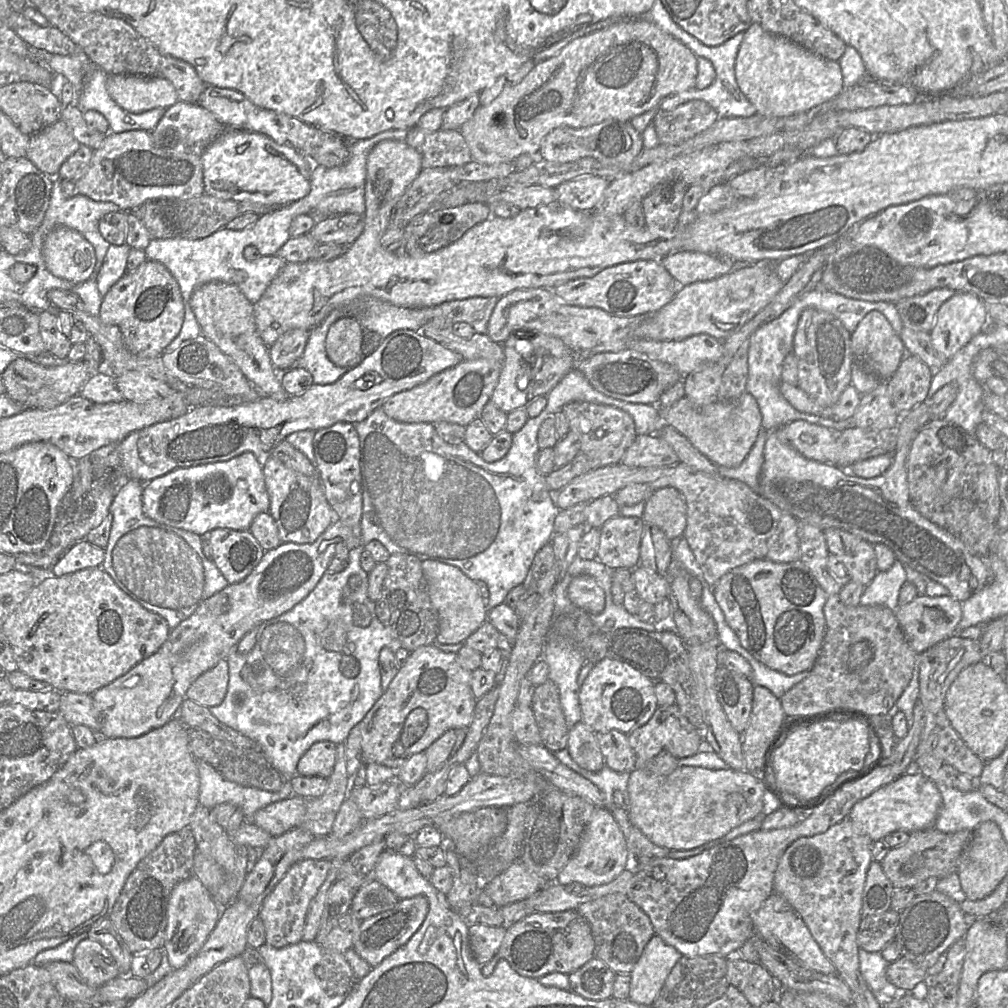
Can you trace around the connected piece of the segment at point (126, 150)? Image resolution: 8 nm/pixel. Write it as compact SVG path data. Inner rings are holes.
M110 132L102 145L93 151L87 171L74 185L77 194L94 201L112 202L121 211L132 212L148 201L185 200L202 195L203 166L201 156L156 147L150 132Z

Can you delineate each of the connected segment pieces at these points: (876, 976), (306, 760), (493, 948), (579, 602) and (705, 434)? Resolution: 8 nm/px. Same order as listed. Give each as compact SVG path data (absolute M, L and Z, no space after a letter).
M859 949L858 958L861 975L878 1002L882 1005L892 1001L893 997L883 994L884 987L889 983L886 977L889 963L883 958L881 952Z
M323 740L311 745L297 764L297 774L305 777L329 778L336 760L335 743Z
M471 924L469 926L469 944L471 951L480 965L489 962L499 950L506 928L493 927L484 924Z
M592 576L573 577L567 593L576 607L589 614L599 614L605 607L605 593Z
M746 391L744 394L742 394L742 395L739 397L739 399L737 399L737 400L734 401L734 402L716 402L716 403L712 403L712 404L708 404L708 405L699 407L699 406L694 405L687 397L684 396L683 398L681 398L679 401L677 401L675 404L671 405L671 406L668 407L668 408L661 408L661 407L659 406L659 404L657 404L657 406L660 408L660 413L661 413L661 417L662 417L663 423L665 423L665 424L667 424L667 425L669 425L669 426L675 428L679 433L681 433L683 436L685 436L685 437L688 439L688 441L689 441L700 453L702 453L702 454L703 454L705 457L707 457L713 464L715 464L715 465L717 465L717 466L723 466L723 467L728 467L728 468L735 468L735 467L738 467L738 466L744 461L744 459L747 457L748 453L749 453L750 450L752 449L752 447L753 447L753 445L754 445L754 443L755 443L755 441L756 441L756 439L757 439L757 437L758 437L758 434L759 434L760 431L763 429L763 428L762 428L762 415L761 415L760 409L759 409L759 407L758 407L758 404L757 404L757 402L756 402L755 398L754 398L750 393L748 393L747 391Z

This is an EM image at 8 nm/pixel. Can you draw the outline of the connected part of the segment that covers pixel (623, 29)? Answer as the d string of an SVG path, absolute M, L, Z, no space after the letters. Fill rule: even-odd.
M644 19L615 22L569 41L559 54L535 64L520 83L504 88L489 105L479 105L459 132L478 163L514 162L521 154L538 156L544 137L558 127L585 128L610 119L630 121L659 107L665 97L695 88L696 78L697 56L678 39Z

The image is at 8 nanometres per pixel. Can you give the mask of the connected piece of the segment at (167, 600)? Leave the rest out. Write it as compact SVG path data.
M129 479L116 492L102 569L115 584L143 608L163 617L170 629L187 619L197 605L229 585L202 550L202 537L149 518L142 507L144 483Z

